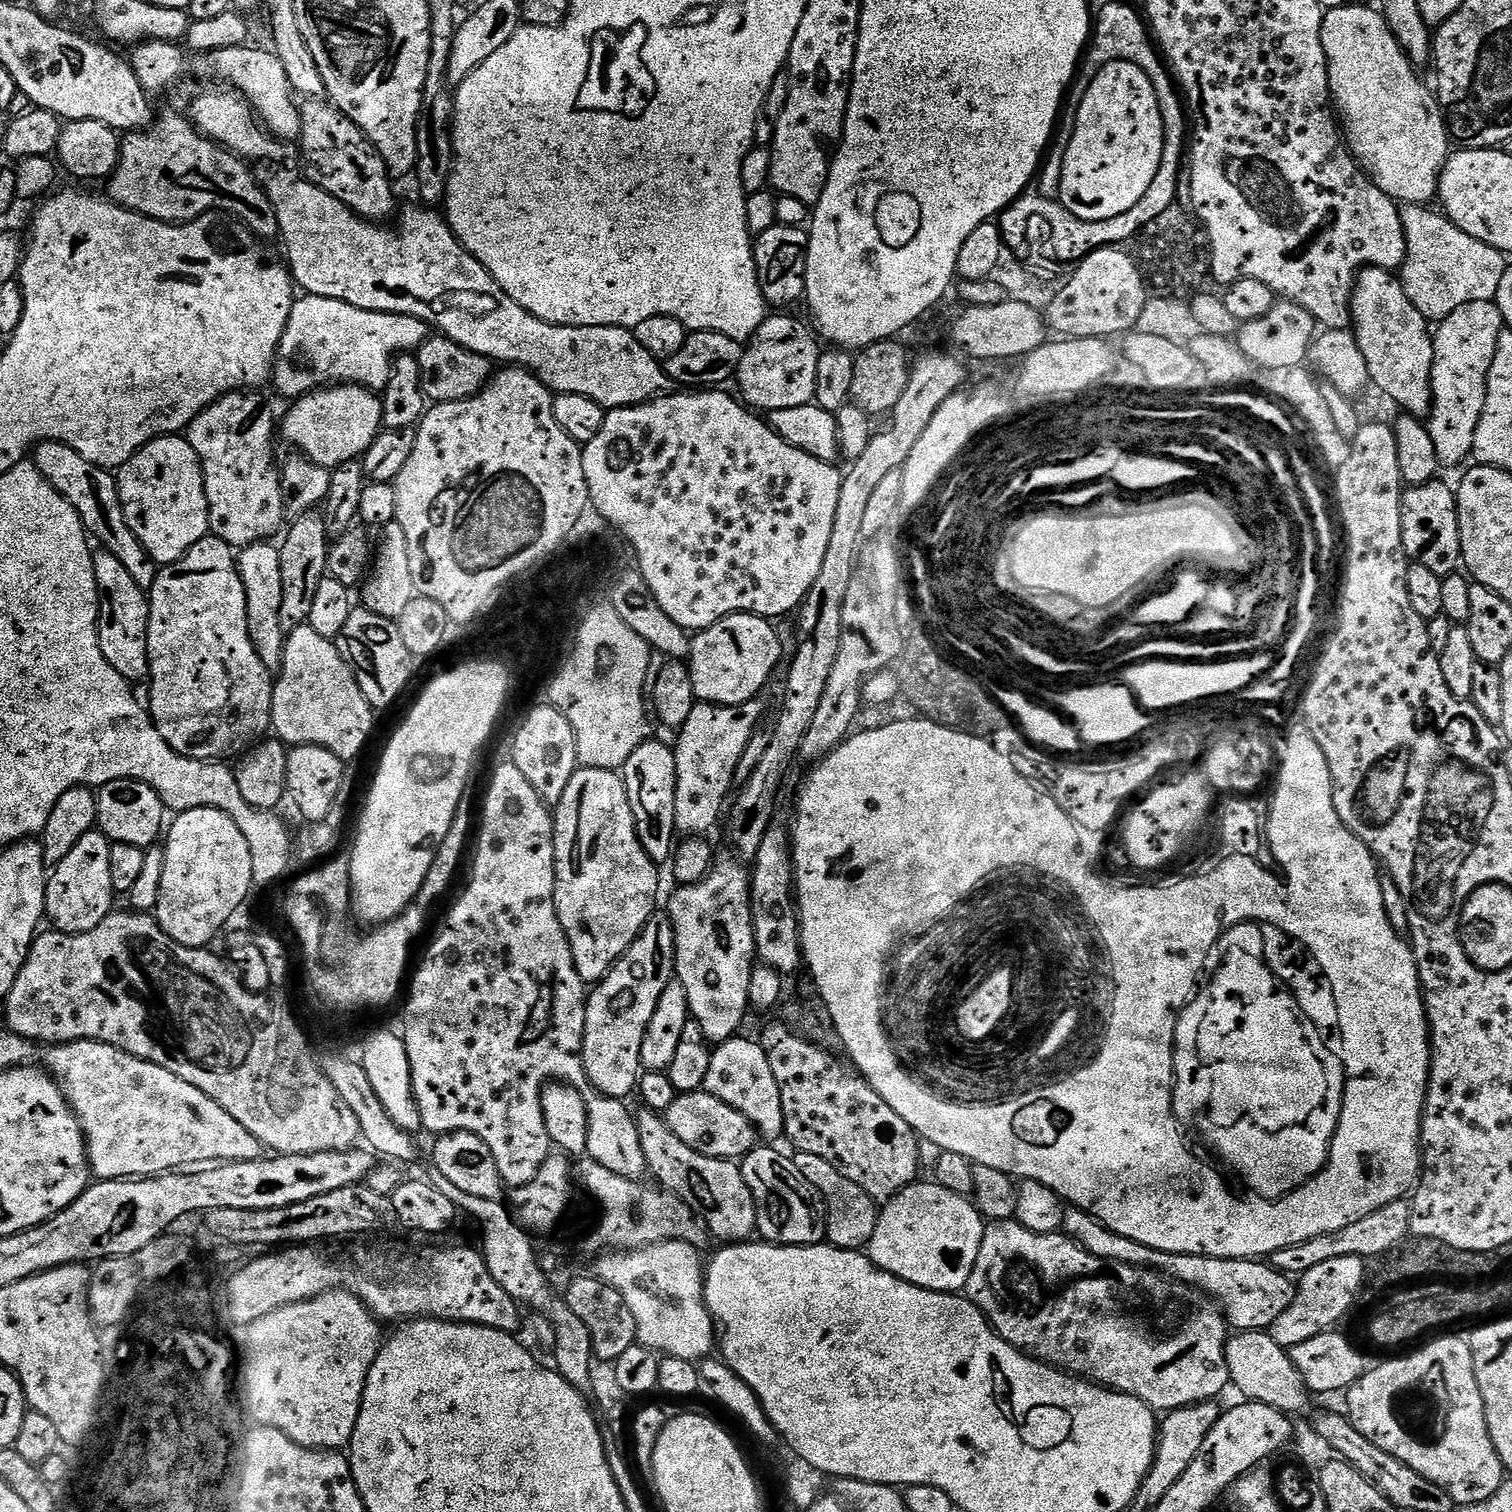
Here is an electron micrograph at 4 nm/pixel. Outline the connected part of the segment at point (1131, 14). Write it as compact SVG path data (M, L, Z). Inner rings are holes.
M1108 4L1100 13L1094 16L1094 31L1090 36L1090 43L1082 57L1082 63L1065 95L1064 102L1060 106L1060 114L1056 121L1056 127L1052 133L1050 141L1050 152L1056 158L1062 158L1066 154L1066 146L1070 146L1072 131L1076 125L1076 114L1090 82L1099 74L1110 62L1130 62L1137 64L1156 91L1158 100L1164 100L1164 104L1181 104L1181 97L1178 95L1177 85L1142 19L1141 13L1131 8L1128 4Z

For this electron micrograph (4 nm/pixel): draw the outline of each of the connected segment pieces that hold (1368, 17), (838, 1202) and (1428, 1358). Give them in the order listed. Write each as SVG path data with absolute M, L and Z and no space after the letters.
M1354 2L1350 6L1342 6L1341 8L1329 7L1325 11L1324 21L1322 22L1322 50L1326 54L1326 62L1328 63L1330 100L1334 105L1335 115L1338 117L1339 127L1342 129L1342 139L1348 151L1352 153L1352 159L1356 161L1360 171L1372 181L1374 186L1378 186L1378 190L1382 190L1382 194L1386 194L1391 200L1395 200L1397 205L1431 205L1437 199L1440 191L1440 171L1444 168L1444 164L1448 161L1450 155L1448 126L1443 112L1440 111L1439 99L1434 95L1431 87L1427 88L1420 81L1420 76L1416 73L1419 72L1417 65L1413 64L1408 56L1405 55L1400 43L1394 38L1390 26L1384 21L1384 15L1375 7L1363 8L1360 2Z
M796 1152L791 1159L798 1174L802 1174L804 1181L822 1201L827 1243L833 1244L835 1248L863 1249L874 1232L878 1215L877 1201L871 1200L862 1186L854 1186L850 1178L838 1174L838 1170L834 1170L826 1158L818 1158L818 1154Z
M1444 1336L1409 1356L1388 1360L1376 1369L1365 1371L1363 1378L1347 1389L1346 1415L1358 1431L1370 1438L1374 1446L1382 1446L1386 1454L1394 1454L1398 1462L1406 1462L1410 1470L1422 1478L1442 1486L1457 1505L1486 1502L1503 1486L1506 1473L1504 1464L1494 1450L1490 1430L1484 1413L1482 1390L1478 1390L1478 1378L1474 1374L1472 1346L1460 1336Z

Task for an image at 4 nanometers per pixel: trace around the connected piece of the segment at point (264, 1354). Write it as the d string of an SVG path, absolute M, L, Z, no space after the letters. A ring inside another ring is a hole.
M343 1290L322 1292L309 1300L302 1300L297 1304L287 1304L273 1312L267 1312L265 1316L258 1318L253 1324L249 1324L243 1329L244 1337L240 1340L240 1348L238 1344L238 1396L242 1401L243 1411L245 1408L256 1419L253 1421L257 1425L282 1430L282 1434L286 1434L291 1440L307 1448L319 1448L321 1450L343 1449L350 1442L354 1426L358 1420L368 1370L372 1363L376 1361L376 1355L379 1354L382 1347L380 1328L382 1328L381 1321L372 1315L371 1310L353 1292Z

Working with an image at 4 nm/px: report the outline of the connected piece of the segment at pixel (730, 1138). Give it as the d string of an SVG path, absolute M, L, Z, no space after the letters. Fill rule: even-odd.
M703 1090L677 1095L675 1102L663 1113L663 1117L670 1130L674 1130L674 1134L682 1138L686 1146L710 1158L739 1161L758 1144L758 1129L743 1114L734 1110L734 1106L726 1106L726 1102Z

